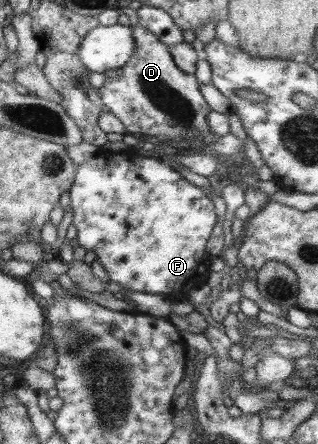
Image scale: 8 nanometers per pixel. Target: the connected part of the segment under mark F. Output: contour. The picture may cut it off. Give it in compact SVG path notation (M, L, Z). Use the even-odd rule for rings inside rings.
M102 151L76 167L68 195L69 208L73 211L70 224L76 229L77 243L94 254L109 280L131 291L161 295L173 302L186 299L191 289L206 284L211 257L205 252L205 244L217 219L212 202L201 189L159 162L155 154Z

